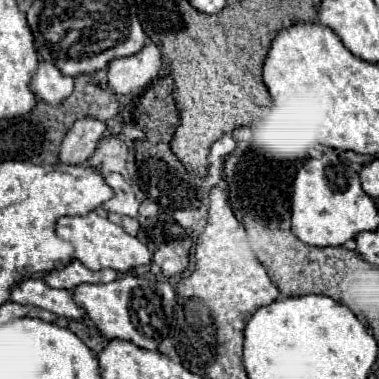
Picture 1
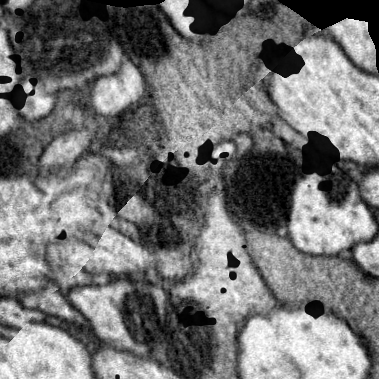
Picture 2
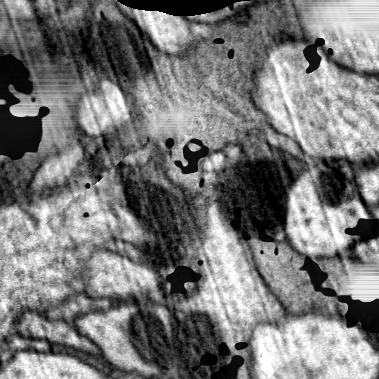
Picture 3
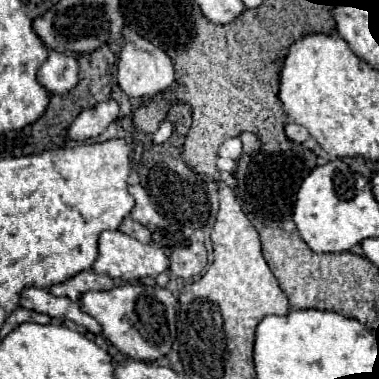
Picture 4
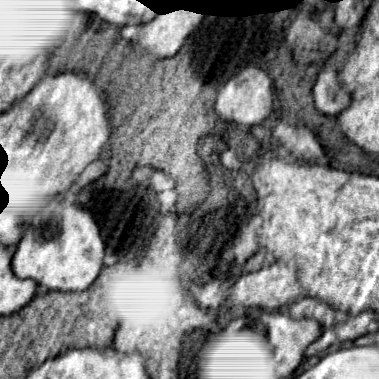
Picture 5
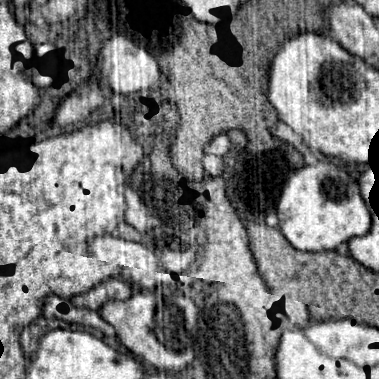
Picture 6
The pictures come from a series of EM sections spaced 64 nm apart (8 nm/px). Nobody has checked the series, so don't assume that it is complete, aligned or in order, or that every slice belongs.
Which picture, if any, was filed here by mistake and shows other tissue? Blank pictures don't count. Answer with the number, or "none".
none

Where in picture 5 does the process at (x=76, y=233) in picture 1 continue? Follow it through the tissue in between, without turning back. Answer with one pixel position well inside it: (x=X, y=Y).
(x=275, y=286)

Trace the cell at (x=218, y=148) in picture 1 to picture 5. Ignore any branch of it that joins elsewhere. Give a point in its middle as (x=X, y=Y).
(x=160, y=182)

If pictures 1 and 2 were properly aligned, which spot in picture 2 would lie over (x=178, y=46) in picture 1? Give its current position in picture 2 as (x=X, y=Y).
(x=158, y=68)

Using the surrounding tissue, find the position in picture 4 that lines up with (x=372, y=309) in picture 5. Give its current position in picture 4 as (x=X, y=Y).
(x=29, y=288)

